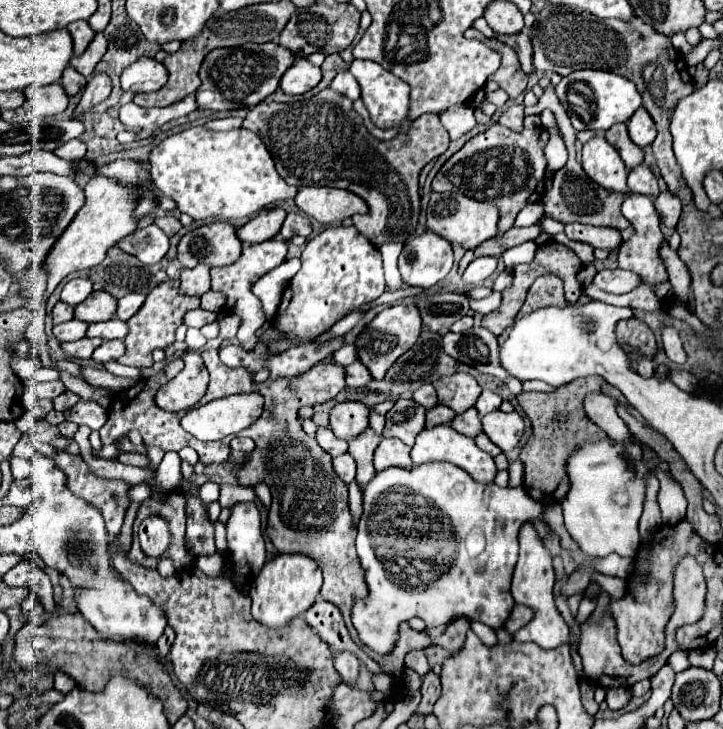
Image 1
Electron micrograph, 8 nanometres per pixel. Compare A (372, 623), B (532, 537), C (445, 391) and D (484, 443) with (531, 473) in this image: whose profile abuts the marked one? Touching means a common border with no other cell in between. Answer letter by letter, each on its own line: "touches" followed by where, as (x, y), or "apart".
A: touches (532, 497)
B: apart
C: apart
D: apart

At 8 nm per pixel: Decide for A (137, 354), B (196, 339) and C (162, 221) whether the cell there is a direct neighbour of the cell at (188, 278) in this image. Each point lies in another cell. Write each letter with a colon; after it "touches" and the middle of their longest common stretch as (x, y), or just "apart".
A: touches (183, 293)
B: apart
C: apart

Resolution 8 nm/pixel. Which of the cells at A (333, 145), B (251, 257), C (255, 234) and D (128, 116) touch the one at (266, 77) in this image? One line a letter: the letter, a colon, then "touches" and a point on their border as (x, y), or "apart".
A: touches (257, 103)
B: apart
C: apart
D: touches (196, 100)

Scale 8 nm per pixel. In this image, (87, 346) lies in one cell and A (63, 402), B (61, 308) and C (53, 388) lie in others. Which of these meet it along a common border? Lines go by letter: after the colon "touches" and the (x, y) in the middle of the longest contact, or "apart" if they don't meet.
A: apart
B: apart
C: apart

